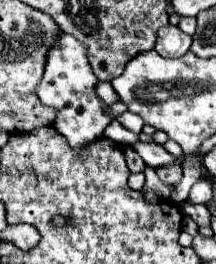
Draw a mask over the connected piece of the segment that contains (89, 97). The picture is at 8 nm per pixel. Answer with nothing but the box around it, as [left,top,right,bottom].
[37,31,113,149]

